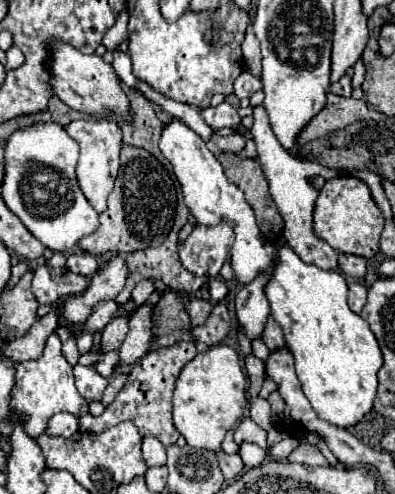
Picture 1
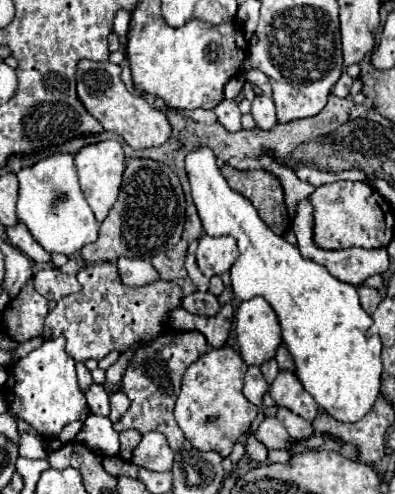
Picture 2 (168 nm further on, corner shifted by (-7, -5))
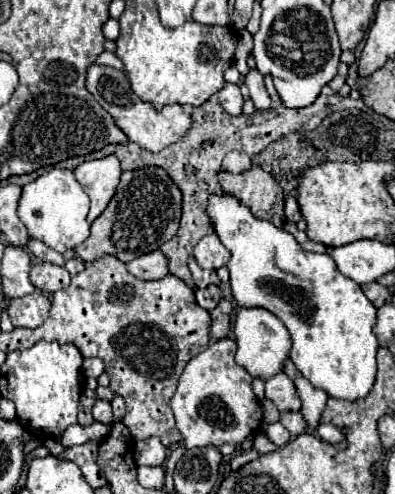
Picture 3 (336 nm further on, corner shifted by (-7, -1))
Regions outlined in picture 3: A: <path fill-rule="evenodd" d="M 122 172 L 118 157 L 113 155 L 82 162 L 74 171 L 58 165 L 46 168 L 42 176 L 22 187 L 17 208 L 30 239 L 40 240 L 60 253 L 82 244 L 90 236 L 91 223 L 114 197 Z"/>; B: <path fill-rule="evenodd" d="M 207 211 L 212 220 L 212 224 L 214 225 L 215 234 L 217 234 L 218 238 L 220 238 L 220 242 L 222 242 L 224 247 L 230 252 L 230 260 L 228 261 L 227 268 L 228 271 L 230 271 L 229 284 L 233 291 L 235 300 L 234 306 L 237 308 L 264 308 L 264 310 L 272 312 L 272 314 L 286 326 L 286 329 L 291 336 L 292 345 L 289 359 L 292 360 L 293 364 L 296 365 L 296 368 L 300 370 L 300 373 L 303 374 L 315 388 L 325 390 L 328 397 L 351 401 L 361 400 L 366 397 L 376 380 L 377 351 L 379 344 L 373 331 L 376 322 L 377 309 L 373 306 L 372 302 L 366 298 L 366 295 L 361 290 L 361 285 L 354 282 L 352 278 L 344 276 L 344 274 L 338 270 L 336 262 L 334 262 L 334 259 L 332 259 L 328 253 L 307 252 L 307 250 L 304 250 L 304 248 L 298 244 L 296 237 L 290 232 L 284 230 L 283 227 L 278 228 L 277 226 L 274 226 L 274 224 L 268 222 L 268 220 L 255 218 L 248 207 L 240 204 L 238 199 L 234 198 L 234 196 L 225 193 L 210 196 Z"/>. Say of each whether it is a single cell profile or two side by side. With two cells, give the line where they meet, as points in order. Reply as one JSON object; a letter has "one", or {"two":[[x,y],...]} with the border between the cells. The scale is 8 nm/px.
{"A":{"two":[[73,171],[73,176],[88,196],[89,205],[86,219],[90,223]]},"B":"one"}

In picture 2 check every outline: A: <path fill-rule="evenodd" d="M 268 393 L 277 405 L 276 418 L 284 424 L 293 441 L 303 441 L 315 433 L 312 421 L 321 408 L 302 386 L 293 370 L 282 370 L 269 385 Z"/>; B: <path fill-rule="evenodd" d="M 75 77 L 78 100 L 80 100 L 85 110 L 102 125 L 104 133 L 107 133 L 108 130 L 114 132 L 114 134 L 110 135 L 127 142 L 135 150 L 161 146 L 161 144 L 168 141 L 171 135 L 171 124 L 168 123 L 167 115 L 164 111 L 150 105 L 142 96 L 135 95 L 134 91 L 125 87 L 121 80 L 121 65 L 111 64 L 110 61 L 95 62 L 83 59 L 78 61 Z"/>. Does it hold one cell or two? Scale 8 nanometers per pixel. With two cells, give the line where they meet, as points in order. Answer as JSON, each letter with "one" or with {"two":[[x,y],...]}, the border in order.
{"A":{"two":[[277,406],[285,406],[311,423]]},"B":"one"}

